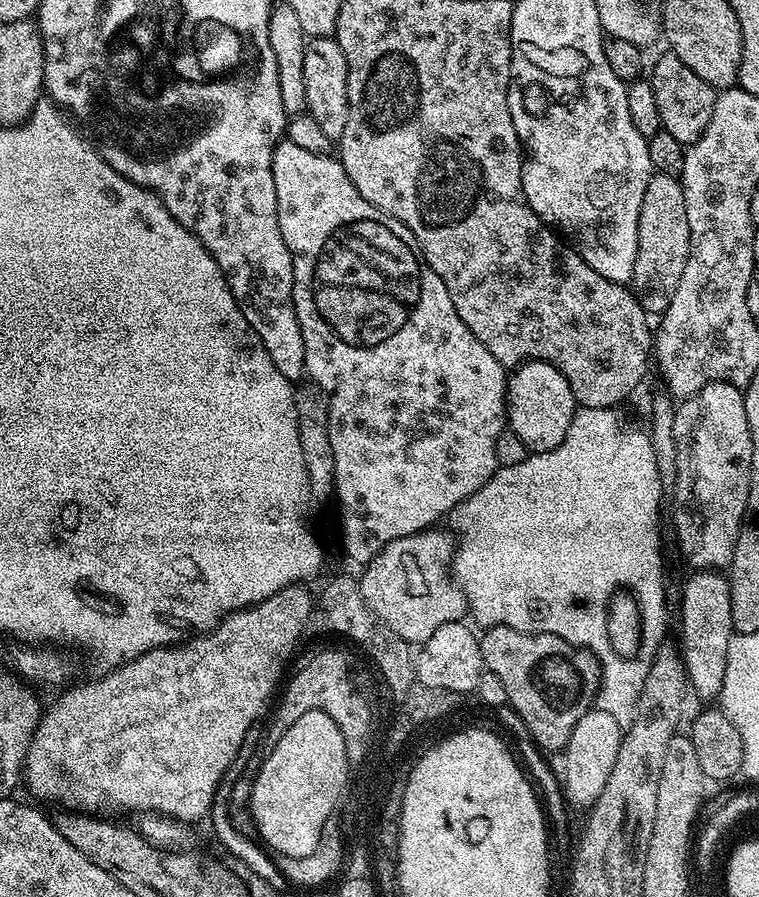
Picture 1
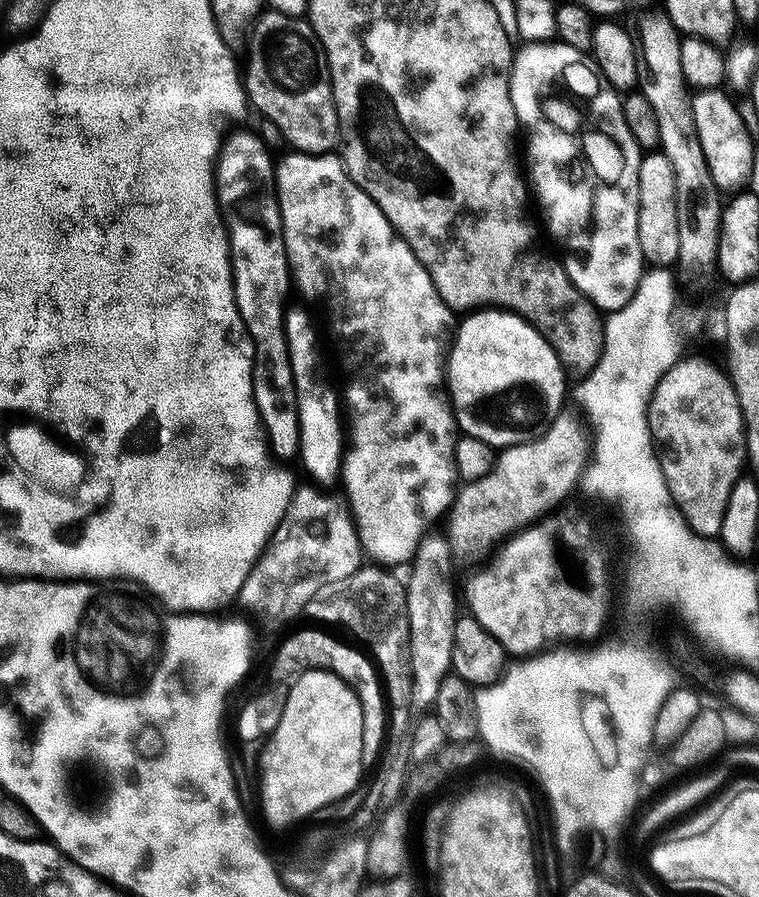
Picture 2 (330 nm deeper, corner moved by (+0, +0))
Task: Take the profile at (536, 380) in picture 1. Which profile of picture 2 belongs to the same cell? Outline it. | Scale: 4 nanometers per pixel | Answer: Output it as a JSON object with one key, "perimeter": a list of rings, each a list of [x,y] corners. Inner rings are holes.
{"perimeter":[[[490,308],[476,310],[459,321],[446,357],[446,391],[456,414],[457,429],[470,438],[478,438],[490,447],[526,443],[538,439],[559,416],[564,404],[566,369],[548,345],[521,316],[514,312]]]}

